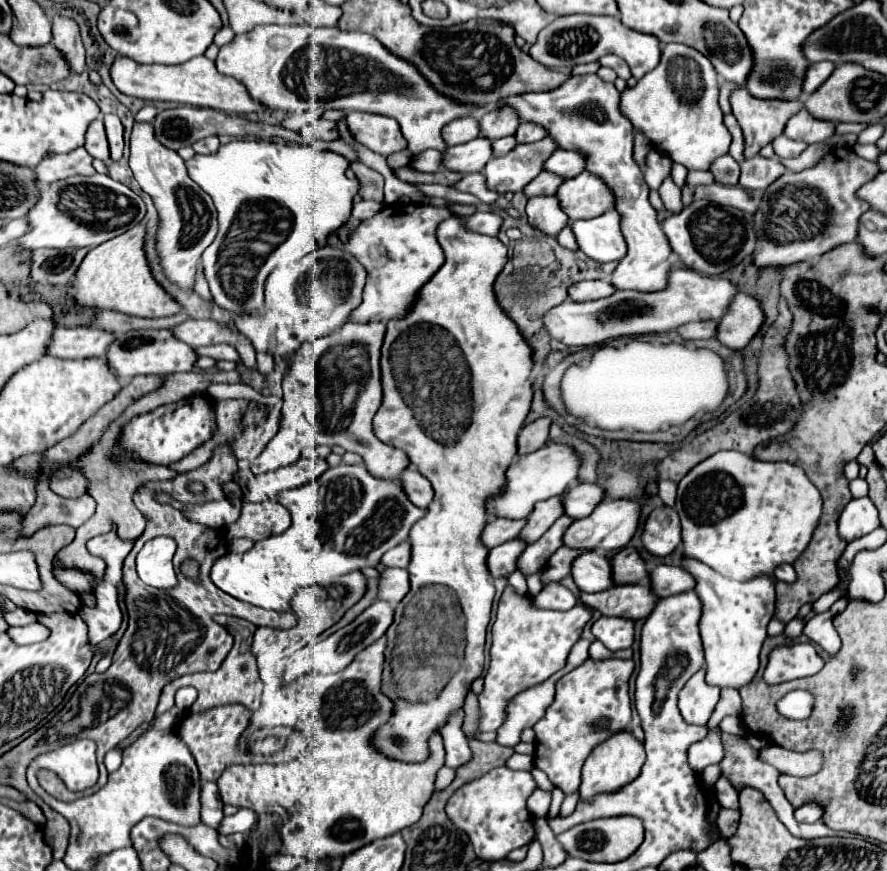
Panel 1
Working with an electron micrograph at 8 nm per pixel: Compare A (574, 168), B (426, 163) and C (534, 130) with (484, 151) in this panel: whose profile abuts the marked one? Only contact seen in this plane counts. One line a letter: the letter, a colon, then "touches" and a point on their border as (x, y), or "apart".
A: apart
B: touches (442, 160)
C: apart

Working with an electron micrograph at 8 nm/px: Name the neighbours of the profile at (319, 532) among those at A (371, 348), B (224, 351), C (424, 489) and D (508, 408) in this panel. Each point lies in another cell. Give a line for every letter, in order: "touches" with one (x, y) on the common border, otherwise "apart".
A: touches (377, 477)
B: apart
C: touches (408, 497)
D: touches (415, 522)

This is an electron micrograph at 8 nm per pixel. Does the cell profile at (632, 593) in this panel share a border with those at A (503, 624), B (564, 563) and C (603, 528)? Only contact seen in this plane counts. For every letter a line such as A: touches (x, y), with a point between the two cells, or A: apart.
A: touches (585, 605)
B: apart
C: apart

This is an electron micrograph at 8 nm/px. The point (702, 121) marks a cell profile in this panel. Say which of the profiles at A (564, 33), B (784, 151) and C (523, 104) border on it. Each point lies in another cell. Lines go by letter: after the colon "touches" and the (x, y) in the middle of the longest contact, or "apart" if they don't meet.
A: touches (654, 67)
B: apart
C: touches (625, 114)

